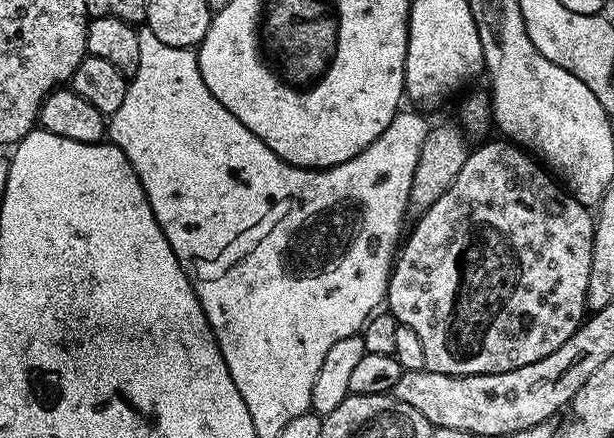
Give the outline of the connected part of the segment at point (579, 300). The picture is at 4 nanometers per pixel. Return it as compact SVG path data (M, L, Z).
M509 142L486 143L467 154L464 169L456 173L456 181L424 214L417 216L414 232L405 236L400 254L390 273L390 284L386 290L385 306L395 315L401 326L412 329L424 345L426 370L449 375L487 375L504 373L532 365L548 353L556 353L572 333L581 327L588 315L586 294L588 293L588 273L592 273L592 249L594 248L595 216L581 203L576 201L565 186L556 182L555 176L541 162L535 161L523 148Z

